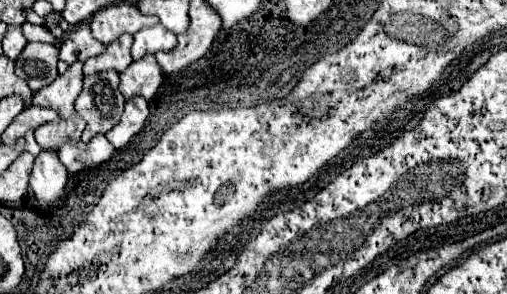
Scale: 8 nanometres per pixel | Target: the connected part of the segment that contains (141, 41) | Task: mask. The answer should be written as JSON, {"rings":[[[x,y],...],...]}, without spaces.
{"rings":[[[158,23],[158,25],[146,27],[134,35],[132,57],[138,61],[140,57],[144,57],[148,53],[154,55],[158,51],[172,51],[176,43],[178,43],[176,35]]]}

